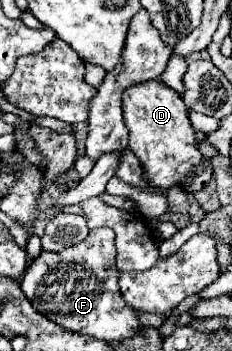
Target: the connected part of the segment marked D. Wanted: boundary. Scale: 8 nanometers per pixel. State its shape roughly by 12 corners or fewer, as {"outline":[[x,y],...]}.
{"outline":[[156,79],[122,93],[128,147],[152,187],[196,193],[212,163],[188,107]]}

